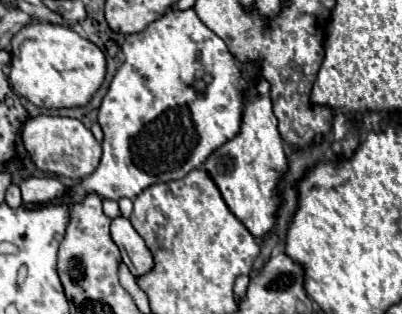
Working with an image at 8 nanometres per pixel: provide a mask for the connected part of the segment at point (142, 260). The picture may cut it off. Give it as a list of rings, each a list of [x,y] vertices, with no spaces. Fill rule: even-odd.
[[[126,217],[112,219],[110,235],[112,235],[114,243],[118,245],[118,249],[122,253],[122,261],[128,265],[132,275],[146,273],[146,269],[150,269],[150,265],[154,265],[154,261],[150,261],[150,251],[146,249],[146,243],[136,233],[130,219],[126,219]]]

